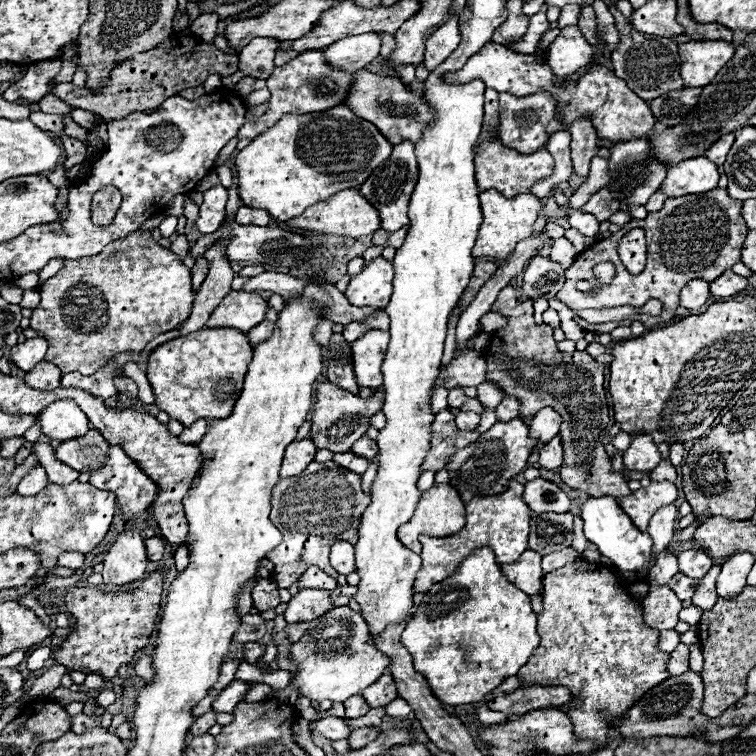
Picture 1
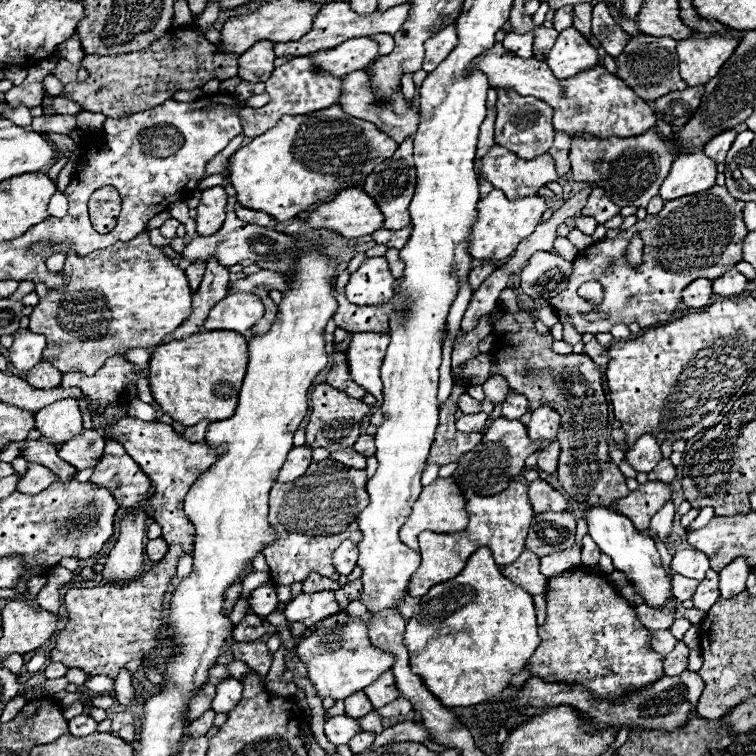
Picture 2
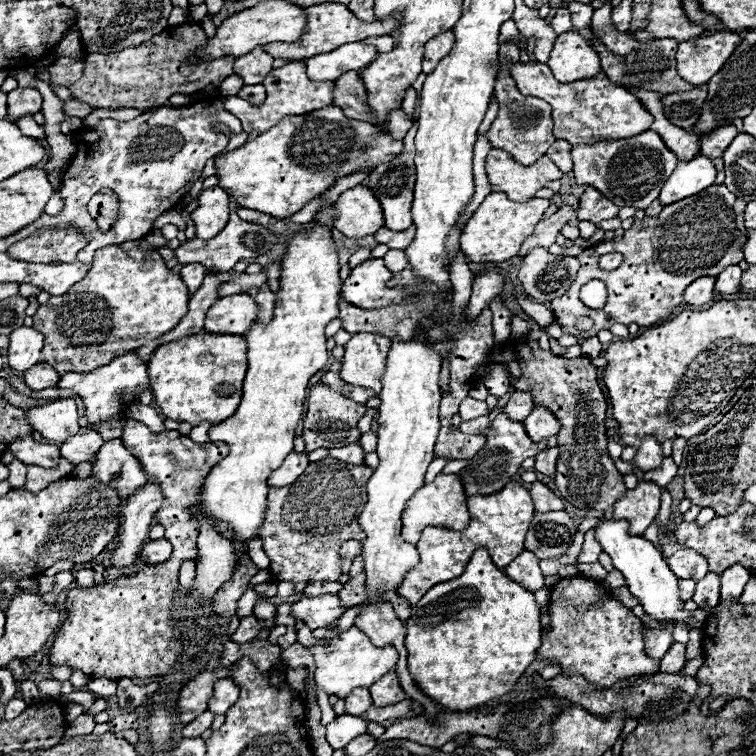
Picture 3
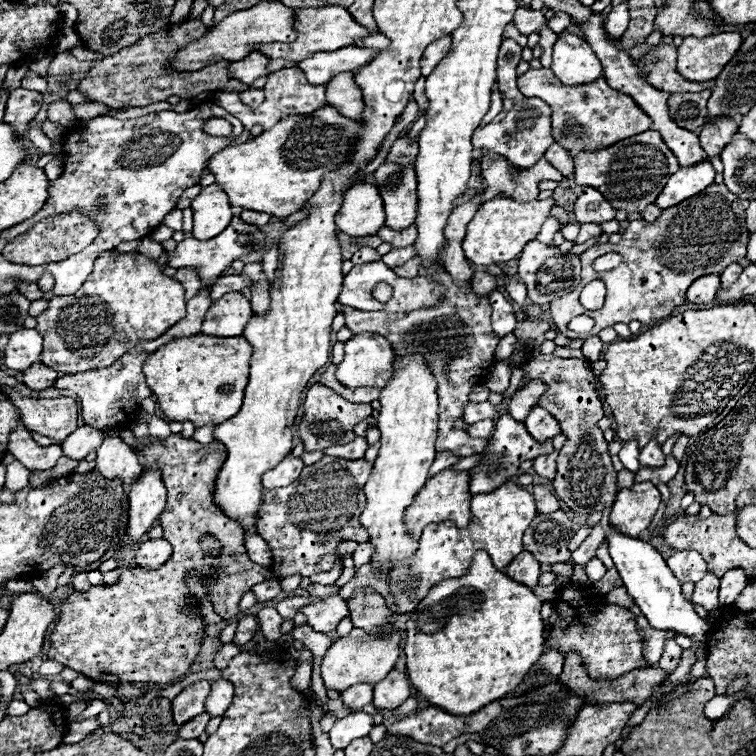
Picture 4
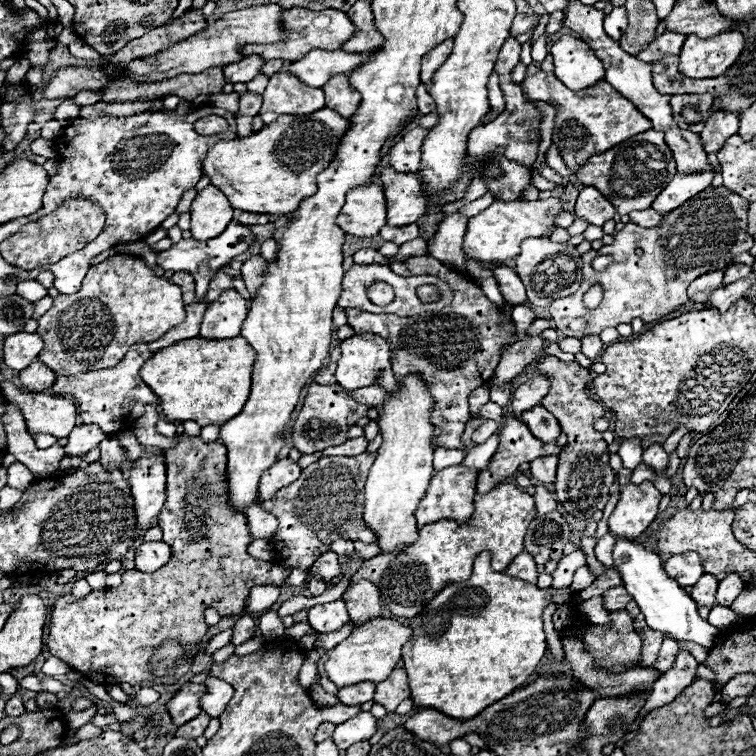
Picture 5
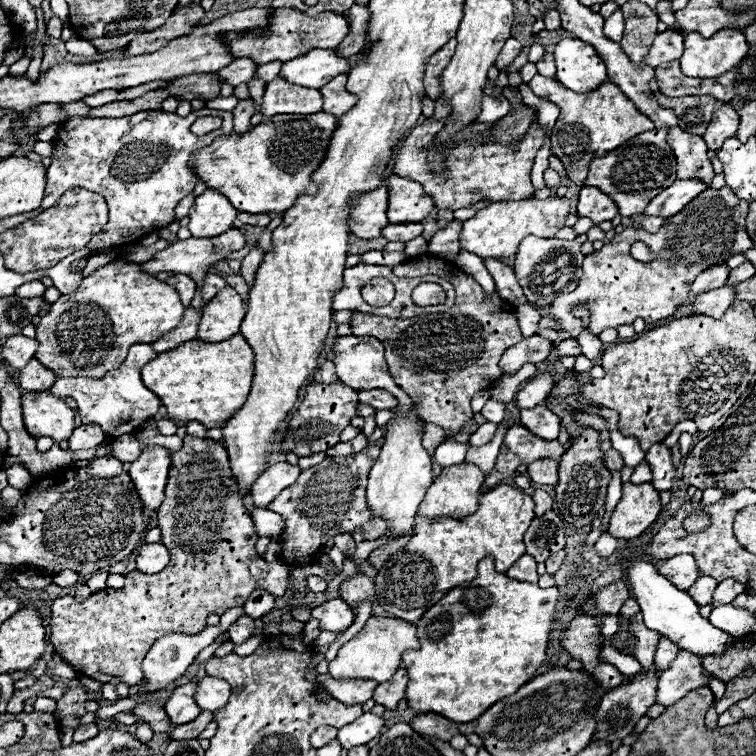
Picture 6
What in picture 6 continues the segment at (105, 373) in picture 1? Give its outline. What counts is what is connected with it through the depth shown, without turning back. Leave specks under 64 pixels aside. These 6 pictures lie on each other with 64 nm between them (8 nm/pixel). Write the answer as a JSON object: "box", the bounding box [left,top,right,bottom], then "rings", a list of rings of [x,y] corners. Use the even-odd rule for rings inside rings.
{"box":[50,344,160,436],"rings":[[[134,344],[128,350],[128,356],[124,364],[112,372],[106,372],[102,378],[90,378],[90,376],[72,376],[72,378],[58,378],[50,392],[58,398],[74,398],[78,404],[78,414],[82,418],[82,424],[98,424],[104,434],[108,436],[122,436],[128,432],[134,432],[146,418],[154,416],[160,408],[160,398],[152,394],[152,390],[144,388],[140,380],[140,368],[154,360],[158,354],[152,352],[150,344]]]}

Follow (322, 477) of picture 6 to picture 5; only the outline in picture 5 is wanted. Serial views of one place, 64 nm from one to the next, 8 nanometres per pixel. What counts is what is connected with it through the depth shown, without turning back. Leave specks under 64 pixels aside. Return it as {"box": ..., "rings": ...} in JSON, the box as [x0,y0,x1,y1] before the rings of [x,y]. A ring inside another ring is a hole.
{"box":[260,456,376,572],"rings":[[[322,456],[318,462],[302,470],[300,478],[274,494],[274,498],[260,502],[260,506],[274,514],[278,530],[272,536],[276,556],[272,562],[286,570],[300,568],[310,572],[316,558],[330,550],[336,538],[374,542],[374,532],[364,524],[364,482],[376,456]]]}

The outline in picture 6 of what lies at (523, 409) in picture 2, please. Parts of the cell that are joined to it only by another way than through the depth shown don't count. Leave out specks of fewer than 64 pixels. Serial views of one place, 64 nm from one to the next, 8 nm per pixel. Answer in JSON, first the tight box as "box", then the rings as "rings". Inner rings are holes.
{"box":[516,370,556,410],"rings":[[[544,370],[542,374],[534,376],[532,380],[528,380],[516,394],[516,408],[524,410],[524,408],[534,408],[538,404],[544,402],[544,398],[548,396],[548,392],[552,390],[552,378],[554,378],[556,370]]]}

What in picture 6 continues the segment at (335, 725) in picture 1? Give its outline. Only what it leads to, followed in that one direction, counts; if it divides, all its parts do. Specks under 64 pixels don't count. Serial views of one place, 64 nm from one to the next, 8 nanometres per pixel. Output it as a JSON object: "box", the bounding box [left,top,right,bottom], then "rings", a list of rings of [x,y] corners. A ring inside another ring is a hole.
{"box":[336,712,384,750],"rings":[[[364,712],[352,724],[346,724],[344,728],[338,728],[338,738],[336,740],[346,750],[352,748],[352,746],[358,746],[358,744],[368,744],[374,736],[380,734],[382,726],[384,726],[384,720],[380,716]]]}

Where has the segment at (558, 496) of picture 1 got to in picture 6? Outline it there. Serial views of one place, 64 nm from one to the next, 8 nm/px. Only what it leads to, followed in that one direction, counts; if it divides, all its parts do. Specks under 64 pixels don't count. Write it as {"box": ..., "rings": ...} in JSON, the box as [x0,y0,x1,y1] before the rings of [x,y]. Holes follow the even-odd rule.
{"box":[534,490,552,516],"rings":[[[536,490],[534,492],[534,502],[536,502],[536,516],[542,516],[544,512],[548,512],[552,508],[552,496],[546,490]]]}

